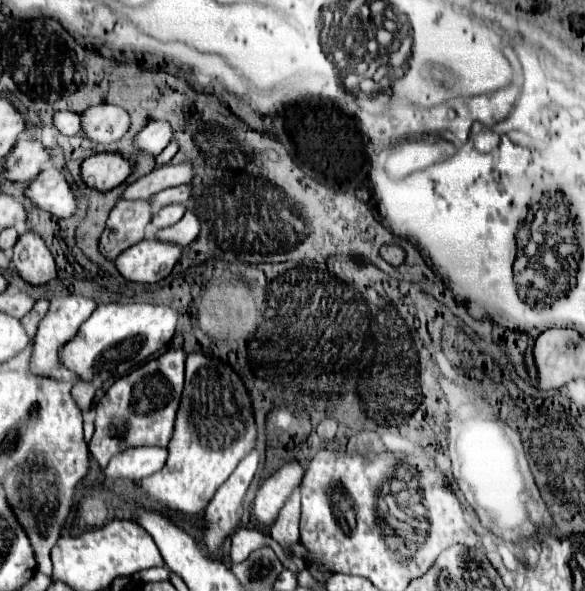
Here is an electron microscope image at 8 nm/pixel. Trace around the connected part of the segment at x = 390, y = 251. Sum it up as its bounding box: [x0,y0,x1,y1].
[380,245,404,267]

